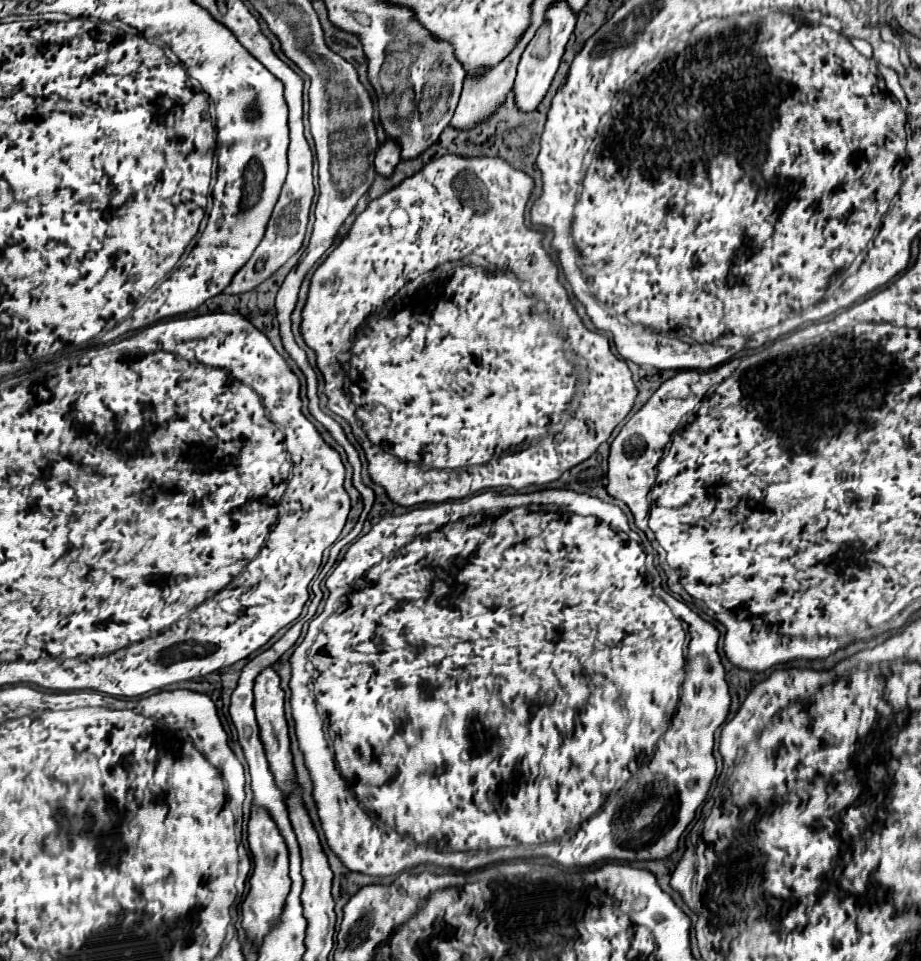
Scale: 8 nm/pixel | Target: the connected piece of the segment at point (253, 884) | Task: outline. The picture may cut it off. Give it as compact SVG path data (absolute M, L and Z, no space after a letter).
M252 806L250 820L248 820L248 846L254 856L254 874L250 878L250 892L242 902L242 924L248 936L254 942L262 942L264 936L270 932L270 924L274 918L280 916L284 908L284 898L290 892L290 876L288 876L288 848L276 822L272 820L270 812L262 806Z

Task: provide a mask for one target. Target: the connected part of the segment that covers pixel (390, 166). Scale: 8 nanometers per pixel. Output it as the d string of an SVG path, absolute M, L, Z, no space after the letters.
M388 138L376 150L376 160L374 160L376 172L382 174L382 176L390 176L398 162L400 162L400 144L396 140Z

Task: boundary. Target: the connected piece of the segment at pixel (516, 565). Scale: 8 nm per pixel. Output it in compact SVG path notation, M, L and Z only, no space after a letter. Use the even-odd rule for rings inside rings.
M490 490L490 492L482 492L482 494L476 494L476 496L464 498L464 500L442 502L442 504L434 504L434 506L422 506L422 508L410 510L410 512L400 514L400 516L382 518L366 536L356 538L350 544L348 552L344 554L344 560L334 568L332 578L327 578L326 580L330 596L326 600L324 612L312 620L305 638L300 643L300 646L294 650L294 654L290 658L290 662L292 662L292 680L290 680L292 700L290 700L290 704L292 704L292 716L296 720L296 736L298 736L300 750L304 752L304 760L306 760L306 766L308 766L312 782L314 782L314 800L316 800L316 806L318 806L318 816L322 820L324 836L328 840L330 850L342 860L344 866L348 866L354 872L368 874L368 876L398 876L400 872L410 870L414 866L418 866L418 864L454 866L458 870L466 870L468 872L472 868L478 868L478 866L464 866L464 860L466 860L466 856L470 852L490 852L490 850L500 850L500 848L520 848L520 850L516 850L516 858L538 858L538 856L544 856L544 858L550 858L550 860L558 862L564 868L574 868L574 866L582 866L584 868L584 866L594 866L594 864L606 862L606 860L628 860L628 862L632 862L632 860L660 860L660 858L670 856L678 848L678 840L680 840L682 832L692 822L692 818L696 814L696 808L704 802L704 798L706 798L706 794L710 790L710 784L714 780L714 774L716 774L716 762L714 762L714 756L712 756L714 732L718 730L718 726L724 724L724 720L726 720L726 716L730 712L730 692L728 692L728 684L726 684L724 666L722 666L720 656L718 656L720 632L710 622L702 620L696 612L692 612L682 600L674 598L672 594L668 594L662 588L658 570L648 564L642 546L638 542L634 542L628 534L630 534L630 526L625 513L616 504L602 502L600 498L592 498L588 494L578 494L574 490L542 490L542 492L532 492L532 494L504 494L504 492ZM374 558L382 558L382 560L376 566L364 570L364 564L374 564ZM308 650L310 650L310 662L314 666L314 674L310 674L310 668L308 668ZM316 706L328 718L328 728L332 732L334 754L332 754L328 736L324 732L322 718L316 712Z

